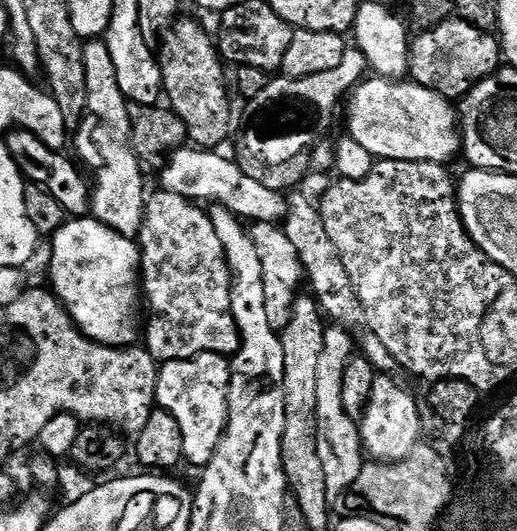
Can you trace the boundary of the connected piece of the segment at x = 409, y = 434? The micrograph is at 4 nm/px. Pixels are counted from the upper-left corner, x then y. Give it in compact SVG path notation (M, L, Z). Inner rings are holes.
M388 374L377 375L374 394L359 421L360 442L369 457L376 462L405 460L416 445L421 443L420 408L416 400L402 385Z

